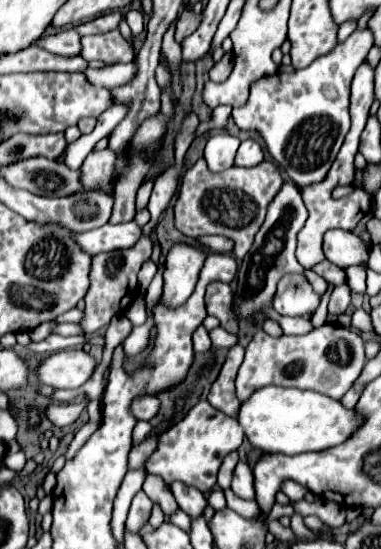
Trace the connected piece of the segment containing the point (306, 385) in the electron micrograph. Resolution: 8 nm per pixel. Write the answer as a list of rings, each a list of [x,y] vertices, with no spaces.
[[[323,324],[305,336],[279,336],[273,338],[263,330],[257,330],[249,346],[245,348],[245,360],[237,374],[237,398],[247,400],[257,388],[275,386],[295,386],[301,390],[315,390],[329,398],[339,400],[351,384],[357,380],[365,364],[363,340],[357,332]]]

